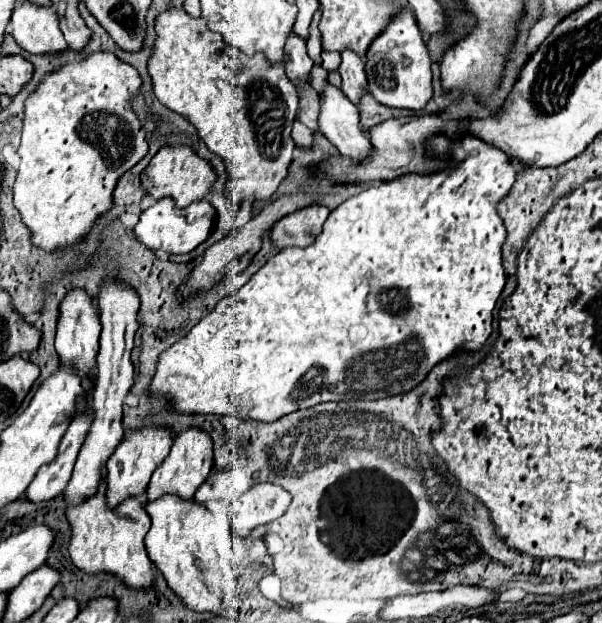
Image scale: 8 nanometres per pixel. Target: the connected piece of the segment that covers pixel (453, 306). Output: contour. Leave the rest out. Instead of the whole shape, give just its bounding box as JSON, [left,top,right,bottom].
[149,135,517,423]

